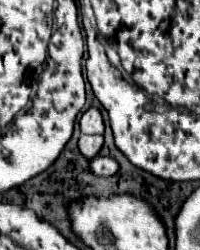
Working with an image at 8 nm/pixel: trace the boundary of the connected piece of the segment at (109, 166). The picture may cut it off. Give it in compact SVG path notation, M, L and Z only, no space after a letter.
M96 155L96 157L90 161L90 169L92 169L92 173L96 173L96 175L108 177L108 175L114 175L114 173L118 171L118 163L116 163L114 157Z

